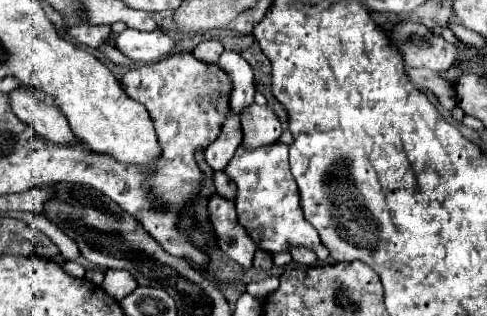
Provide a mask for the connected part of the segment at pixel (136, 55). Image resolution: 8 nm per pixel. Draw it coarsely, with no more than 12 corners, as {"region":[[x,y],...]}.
{"region":[[125,29],[115,47],[139,63],[155,63],[175,47],[171,37]]}

